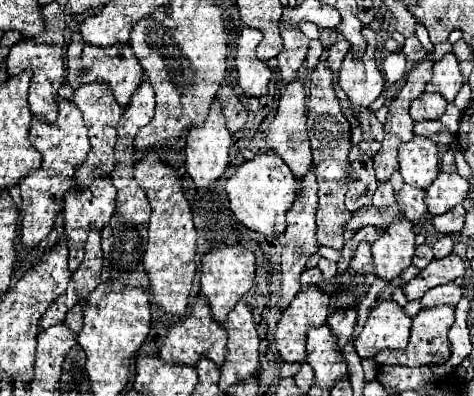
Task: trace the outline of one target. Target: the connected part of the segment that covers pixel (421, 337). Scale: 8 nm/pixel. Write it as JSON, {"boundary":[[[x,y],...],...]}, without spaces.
{"boundary":[[[438,305],[434,309],[422,309],[414,319],[410,327],[410,339],[404,349],[396,351],[380,351],[374,361],[384,365],[404,365],[404,367],[420,367],[420,365],[434,365],[444,363],[452,355],[452,345],[448,341],[448,331],[454,323],[454,307],[452,305]]]}

